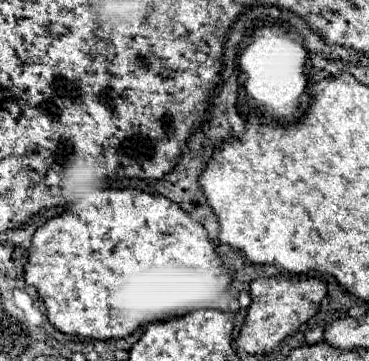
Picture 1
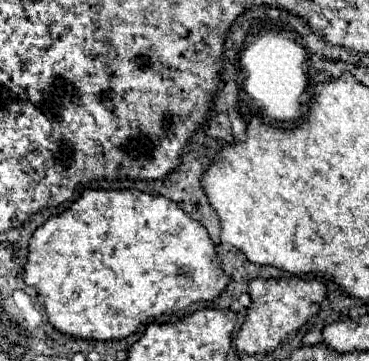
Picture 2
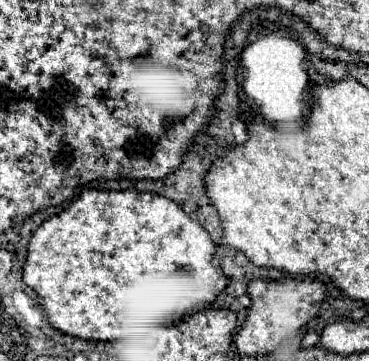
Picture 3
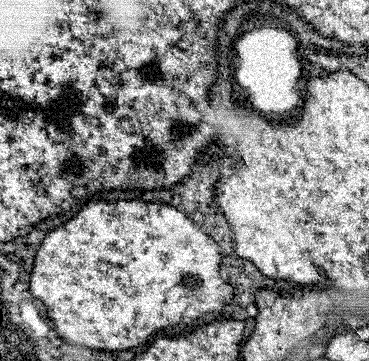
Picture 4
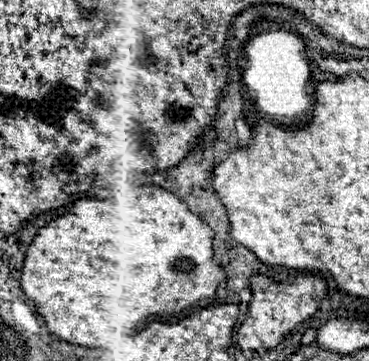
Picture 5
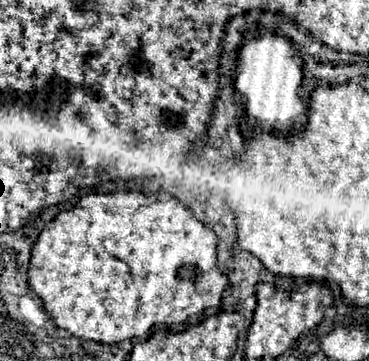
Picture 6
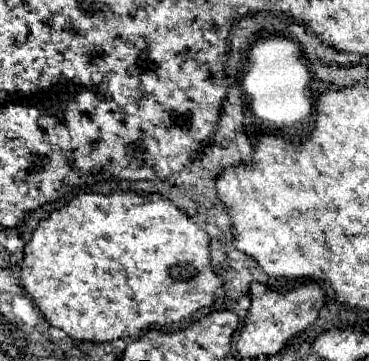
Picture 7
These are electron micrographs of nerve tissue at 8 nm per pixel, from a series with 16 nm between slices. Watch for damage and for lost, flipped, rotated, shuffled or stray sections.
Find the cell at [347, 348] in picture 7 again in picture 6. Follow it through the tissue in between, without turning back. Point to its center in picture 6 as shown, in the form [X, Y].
[347, 345]

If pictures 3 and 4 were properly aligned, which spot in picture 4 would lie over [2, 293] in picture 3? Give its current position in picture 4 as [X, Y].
[9, 303]

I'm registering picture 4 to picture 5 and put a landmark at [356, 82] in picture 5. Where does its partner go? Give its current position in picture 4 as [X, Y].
[348, 79]

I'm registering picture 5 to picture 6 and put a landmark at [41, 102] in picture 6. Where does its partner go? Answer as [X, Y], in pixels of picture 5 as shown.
[47, 109]

